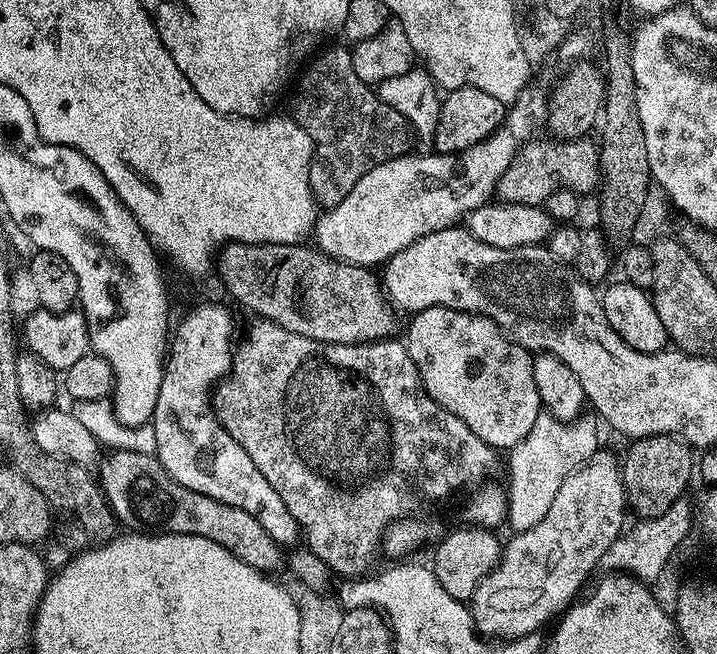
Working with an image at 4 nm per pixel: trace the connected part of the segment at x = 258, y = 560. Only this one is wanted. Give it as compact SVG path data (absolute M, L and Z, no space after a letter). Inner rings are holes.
M112 450L107 455L104 461L99 461L98 485L117 525L124 527L125 524L128 527L125 529L132 534L147 530L152 534L161 532L170 536L190 534L210 538L210 542L218 542L230 550L234 558L246 562L246 566L254 566L265 574L275 573L280 564L281 545L266 532L254 514L238 506L206 498L206 494L198 494L198 490L182 486L182 482L174 482L155 456L130 450Z

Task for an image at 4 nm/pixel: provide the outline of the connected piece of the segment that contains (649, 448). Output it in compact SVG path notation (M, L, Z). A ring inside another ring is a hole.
M675 435L667 436L641 436L633 439L628 448L628 453L622 456L622 471L624 473L624 492L626 504L629 509L637 512L637 517L654 519L666 513L670 506L685 495L688 491L688 483L694 476L694 452L683 439Z

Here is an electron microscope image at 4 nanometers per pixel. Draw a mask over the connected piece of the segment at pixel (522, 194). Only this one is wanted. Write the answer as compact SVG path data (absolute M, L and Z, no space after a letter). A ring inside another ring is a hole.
M534 138L520 148L514 161L507 167L507 170L499 179L497 197L505 203L535 204L543 205L550 194L554 194L560 188L568 188L579 194L595 193L592 184L596 177L596 156L588 144L544 144L539 138Z

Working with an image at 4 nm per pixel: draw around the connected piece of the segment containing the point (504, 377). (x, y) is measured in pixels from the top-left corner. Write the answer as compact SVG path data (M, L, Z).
M427 308L411 317L406 347L418 370L424 389L454 418L466 422L482 442L497 450L510 450L526 434L542 411L538 386L534 386L533 353L501 332L500 327L475 312L459 312L453 308Z

